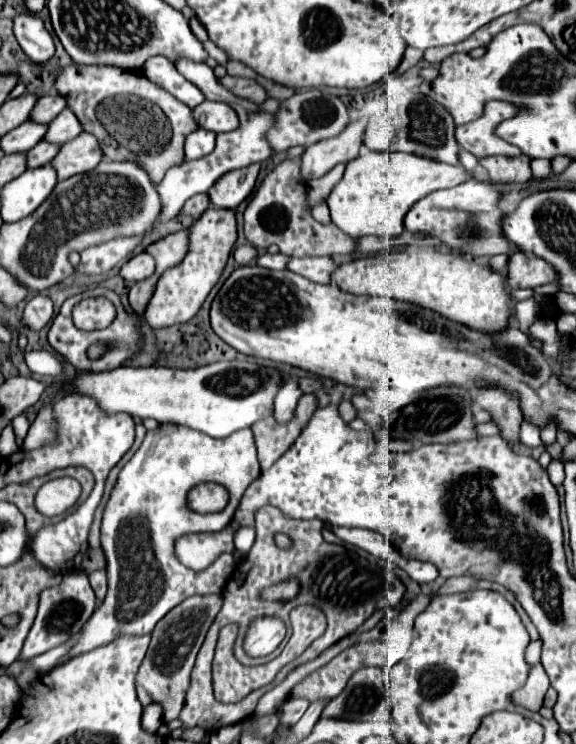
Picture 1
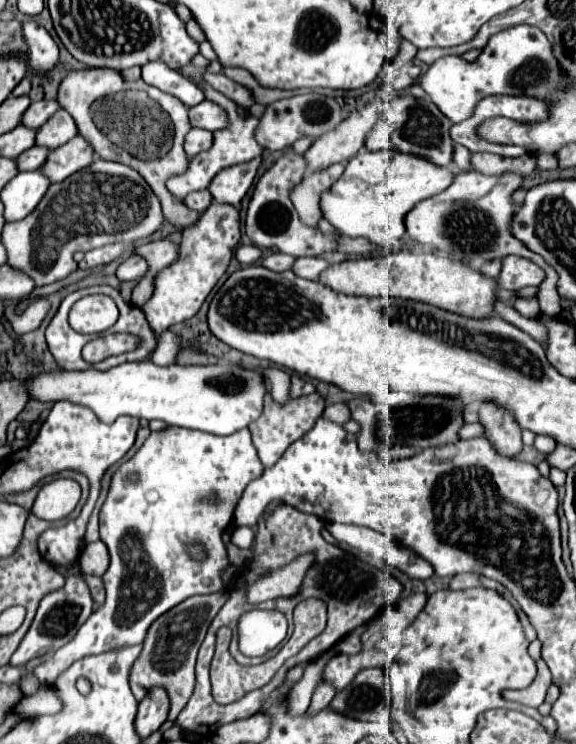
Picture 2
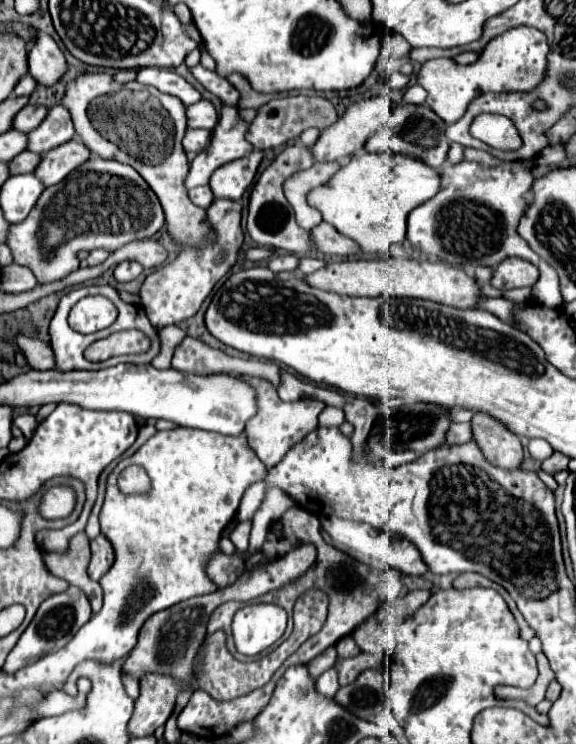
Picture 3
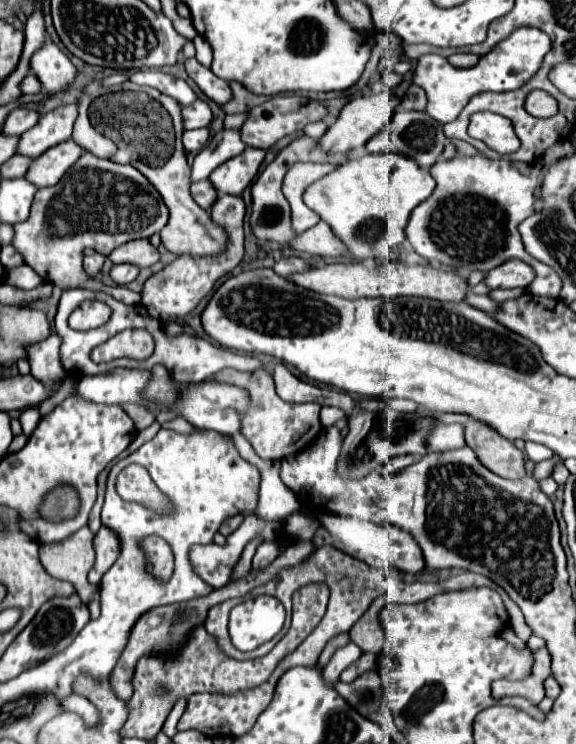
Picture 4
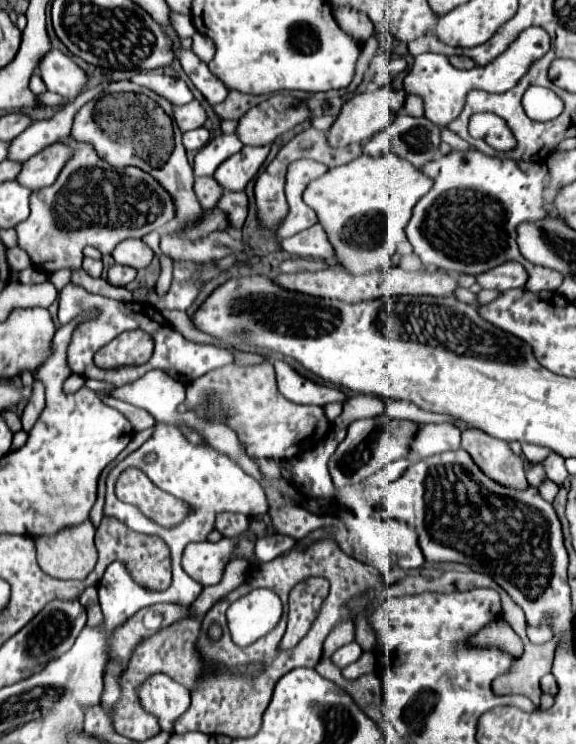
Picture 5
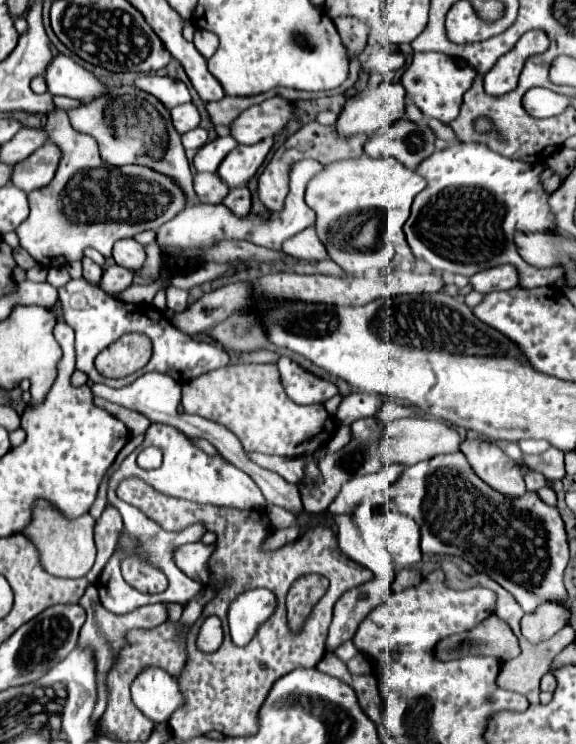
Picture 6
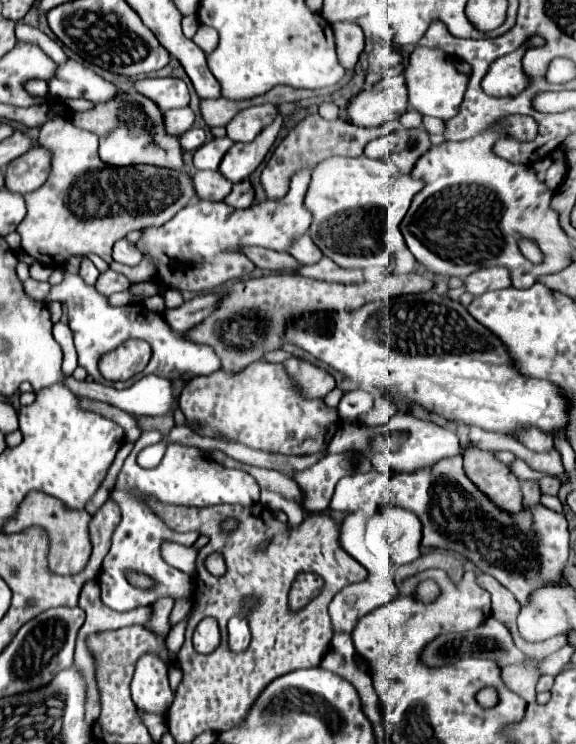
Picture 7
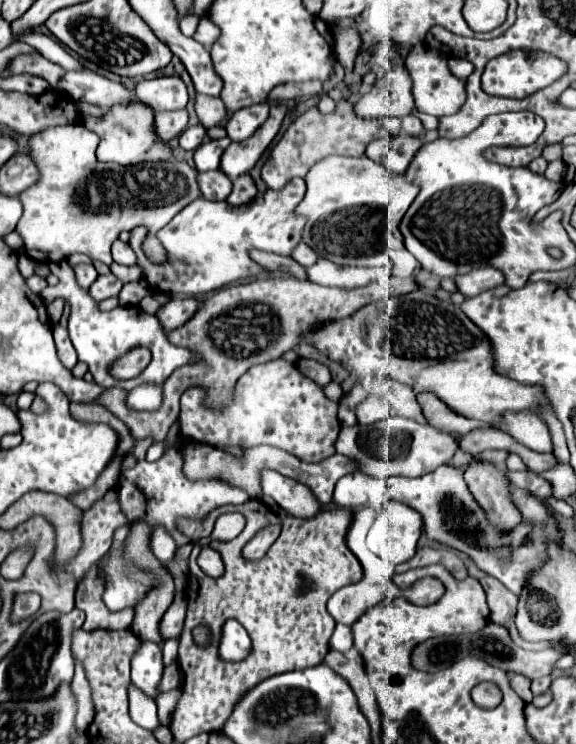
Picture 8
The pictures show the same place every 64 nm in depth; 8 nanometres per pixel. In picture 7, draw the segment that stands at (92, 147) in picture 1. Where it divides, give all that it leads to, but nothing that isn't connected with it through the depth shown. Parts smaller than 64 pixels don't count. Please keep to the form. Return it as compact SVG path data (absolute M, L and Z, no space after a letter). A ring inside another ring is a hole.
M34 146L32 150L28 150L28 154L22 154L20 158L16 158L16 162L10 162L4 168L4 188L16 194L36 190L46 182L48 170L50 170L48 150Z

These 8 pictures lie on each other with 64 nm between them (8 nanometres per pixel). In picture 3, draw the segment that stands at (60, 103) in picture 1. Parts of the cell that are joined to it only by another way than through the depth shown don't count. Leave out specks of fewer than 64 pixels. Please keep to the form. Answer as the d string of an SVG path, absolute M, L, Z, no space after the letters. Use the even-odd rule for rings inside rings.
M26 106L24 110L20 110L20 114L16 114L14 118L14 130L20 130L24 134L32 132L46 116L48 108L44 106Z

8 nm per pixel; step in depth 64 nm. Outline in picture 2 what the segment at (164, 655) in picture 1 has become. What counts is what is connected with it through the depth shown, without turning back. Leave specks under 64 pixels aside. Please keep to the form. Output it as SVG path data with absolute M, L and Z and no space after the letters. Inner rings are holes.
M216 592L206 596L192 596L180 604L176 604L168 614L162 614L150 628L142 642L142 652L132 664L130 670L130 690L136 700L142 700L150 686L164 686L170 696L170 714L168 720L176 720L180 710L188 704L196 678L194 678L194 664L198 648L206 636L206 630L212 618L218 614L222 604L228 600L228 592Z

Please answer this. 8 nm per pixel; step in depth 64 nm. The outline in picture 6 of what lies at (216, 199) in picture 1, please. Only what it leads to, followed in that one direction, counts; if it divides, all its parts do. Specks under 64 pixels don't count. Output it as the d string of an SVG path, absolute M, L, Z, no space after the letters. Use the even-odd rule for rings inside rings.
M264 138L264 142L256 142L252 146L238 144L236 150L232 150L232 154L228 154L228 158L224 158L224 162L220 164L218 168L220 178L230 188L246 186L248 180L262 166L270 148L272 148L272 138Z

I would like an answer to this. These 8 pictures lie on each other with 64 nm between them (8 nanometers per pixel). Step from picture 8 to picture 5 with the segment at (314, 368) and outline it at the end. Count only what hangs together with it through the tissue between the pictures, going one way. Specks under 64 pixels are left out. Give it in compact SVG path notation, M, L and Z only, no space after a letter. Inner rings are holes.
M276 360L274 368L276 368L276 378L278 378L278 390L296 404L326 406L328 402L346 402L346 396L338 388L328 388L300 376L284 360Z

